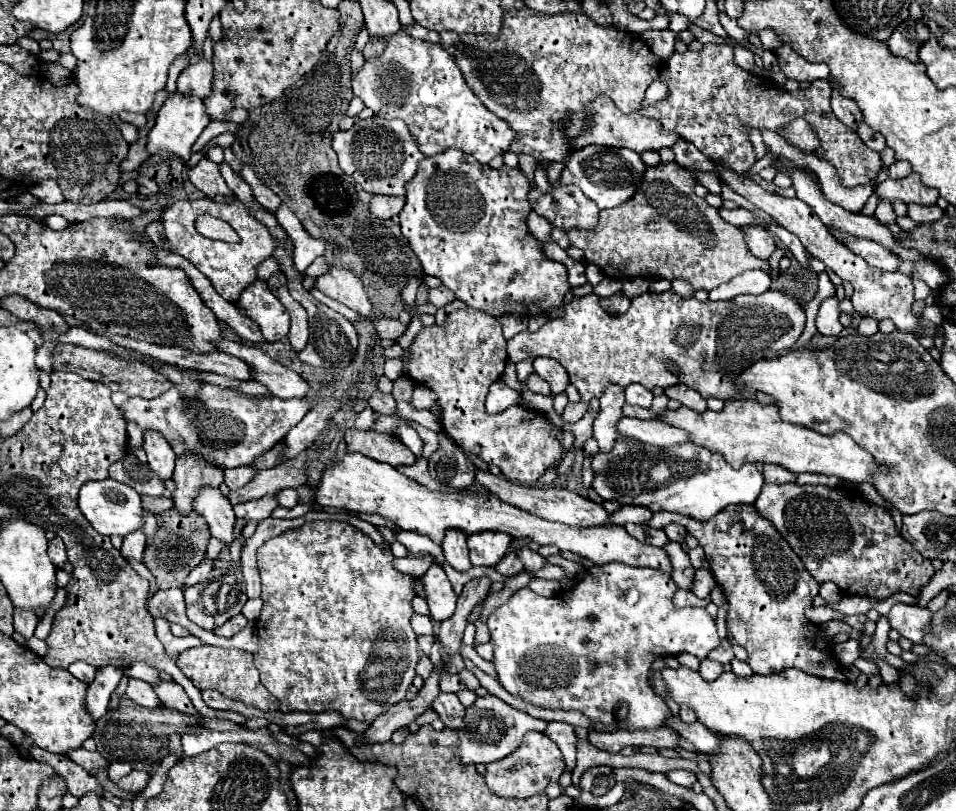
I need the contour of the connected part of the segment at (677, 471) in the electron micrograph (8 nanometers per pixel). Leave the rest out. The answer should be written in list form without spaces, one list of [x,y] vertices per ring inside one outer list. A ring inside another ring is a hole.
[[[617,438],[613,450],[609,454],[597,452],[591,460],[591,468],[595,470],[593,478],[593,490],[603,500],[617,500],[621,506],[635,504],[635,506],[647,506],[651,512],[675,512],[689,518],[695,518],[699,522],[707,522],[717,512],[721,512],[729,504],[753,504],[761,492],[763,486],[763,474],[757,470],[755,464],[743,464],[739,470],[731,468],[725,458],[717,452],[711,452],[703,446],[695,444],[677,444],[669,448],[649,446],[649,444],[629,444],[621,438]],[[651,482],[657,486],[651,490]]]

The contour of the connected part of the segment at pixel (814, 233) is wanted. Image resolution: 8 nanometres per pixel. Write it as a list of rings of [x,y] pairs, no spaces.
[[[711,160],[715,166],[717,166],[717,172],[719,172],[719,178],[721,182],[725,182],[733,192],[737,192],[739,196],[747,198],[749,202],[753,202],[757,208],[761,208],[763,212],[767,212],[771,218],[775,218],[783,228],[787,228],[789,232],[793,232],[795,236],[799,236],[799,240],[803,242],[805,250],[821,260],[827,268],[831,268],[841,280],[849,282],[853,286],[853,296],[851,296],[851,302],[853,302],[853,308],[855,312],[859,312],[861,316],[871,316],[871,318],[877,318],[877,320],[883,320],[883,318],[891,318],[897,326],[897,330],[903,330],[903,332],[913,332],[913,334],[919,334],[919,316],[915,316],[911,312],[911,302],[913,302],[913,288],[911,288],[911,278],[905,276],[905,274],[899,274],[899,272],[881,272],[877,268],[871,268],[861,256],[853,254],[849,248],[845,248],[843,244],[839,244],[827,230],[827,226],[817,218],[817,214],[813,214],[813,210],[801,202],[799,198],[783,198],[783,196],[777,196],[777,194],[769,194],[765,190],[761,190],[759,184],[755,184],[753,180],[749,178],[741,178],[737,172],[729,170],[727,166],[721,166],[717,160]]]

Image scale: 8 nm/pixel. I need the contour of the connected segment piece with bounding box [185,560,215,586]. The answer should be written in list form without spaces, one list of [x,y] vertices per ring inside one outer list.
[[[205,560],[205,562],[201,562],[197,568],[193,568],[193,572],[189,574],[189,578],[187,578],[187,586],[193,586],[193,584],[197,584],[199,580],[205,580],[207,576],[209,576],[209,572],[213,570],[213,564],[215,564],[215,560]]]

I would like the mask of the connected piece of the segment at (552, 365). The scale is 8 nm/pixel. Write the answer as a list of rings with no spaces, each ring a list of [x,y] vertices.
[[[539,356],[533,362],[533,366],[535,366],[535,372],[549,382],[553,396],[565,392],[565,388],[569,384],[569,376],[567,376],[567,370],[557,360],[553,360],[553,358],[541,358]]]

